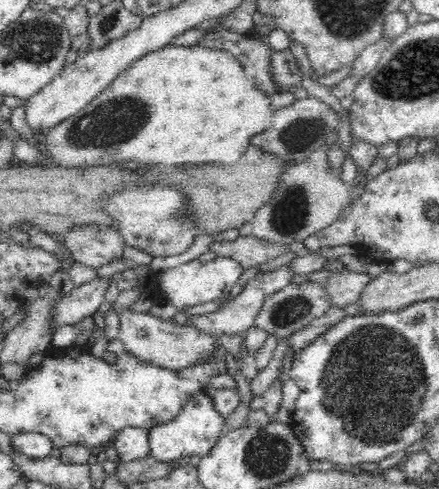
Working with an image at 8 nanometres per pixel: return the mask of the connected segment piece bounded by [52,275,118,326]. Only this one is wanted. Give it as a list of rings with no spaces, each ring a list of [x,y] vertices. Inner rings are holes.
[[[114,275],[106,278],[96,277],[61,296],[52,312],[56,326],[74,326],[94,314],[105,301],[104,296],[112,286],[112,280],[118,280],[118,278],[114,278]]]

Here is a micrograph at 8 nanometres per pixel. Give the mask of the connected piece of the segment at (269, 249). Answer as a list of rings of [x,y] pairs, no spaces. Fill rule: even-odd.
[[[252,234],[230,242],[212,241],[207,252],[214,252],[218,258],[233,258],[242,268],[248,270],[284,254],[287,250],[286,247],[267,243]]]

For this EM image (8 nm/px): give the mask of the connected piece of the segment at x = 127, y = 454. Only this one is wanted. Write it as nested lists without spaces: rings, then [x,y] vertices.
[[[123,428],[113,439],[114,448],[122,463],[140,460],[150,454],[150,431],[145,428]]]

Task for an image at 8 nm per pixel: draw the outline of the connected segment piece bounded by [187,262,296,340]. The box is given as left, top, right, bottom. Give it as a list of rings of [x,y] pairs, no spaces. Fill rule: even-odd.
[[[290,262],[284,264],[284,266],[280,266],[278,270],[258,272],[256,276],[248,280],[242,292],[232,298],[229,303],[220,306],[218,310],[211,313],[190,315],[187,323],[194,323],[198,329],[214,336],[217,340],[222,334],[240,337],[240,335],[243,335],[251,326],[254,326],[254,320],[256,320],[258,312],[262,312],[263,303],[266,302],[272,294],[278,294],[282,288],[286,288],[286,286],[292,284],[292,282],[294,282],[294,276],[296,276],[296,271],[292,269]]]

